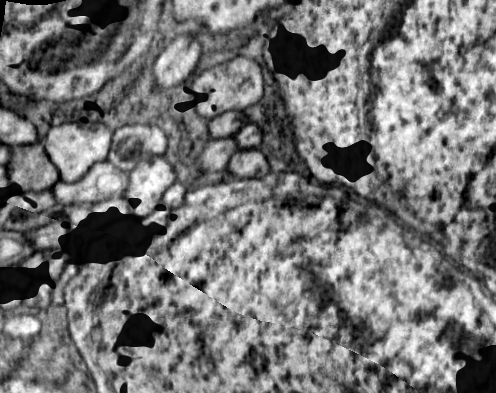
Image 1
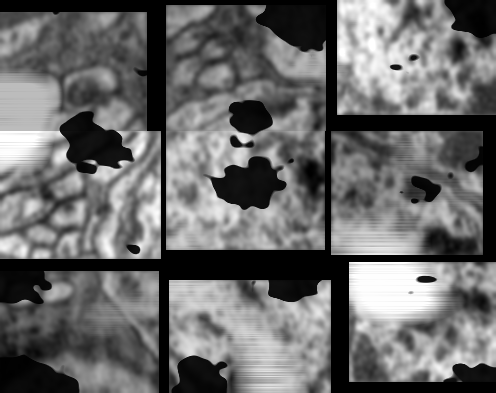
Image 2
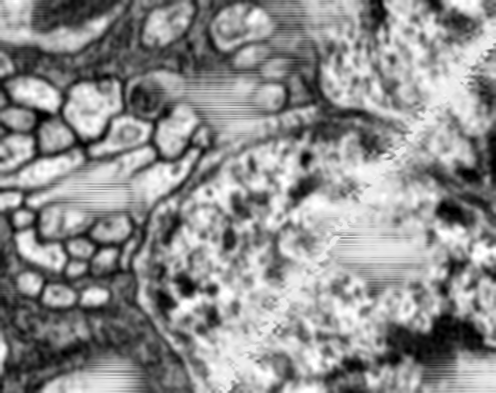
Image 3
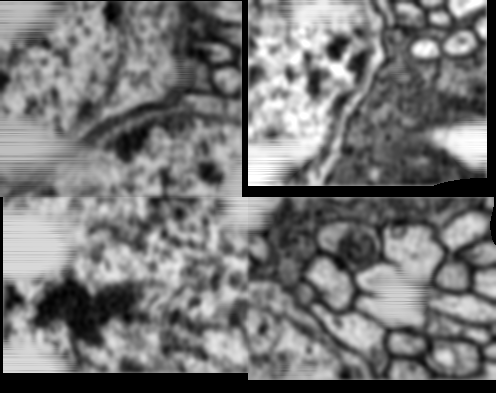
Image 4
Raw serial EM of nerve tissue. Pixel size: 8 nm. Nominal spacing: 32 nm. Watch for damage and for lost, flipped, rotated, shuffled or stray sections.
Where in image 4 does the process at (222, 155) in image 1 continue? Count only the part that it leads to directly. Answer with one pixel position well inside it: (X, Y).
(253, 242)

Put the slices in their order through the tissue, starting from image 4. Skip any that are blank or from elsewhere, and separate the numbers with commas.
4, 3, 2, 1

